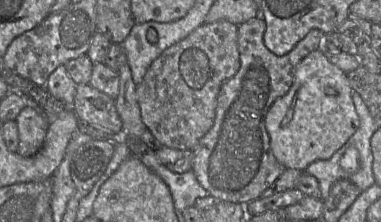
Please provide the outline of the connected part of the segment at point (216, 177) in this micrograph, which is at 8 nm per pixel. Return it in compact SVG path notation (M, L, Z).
M260 16L238 26L240 68L221 86L214 124L192 150L191 171L209 195L245 206L260 198L286 169L270 147L266 115L274 101L291 88L299 63L312 51L323 48L326 36L313 29L290 52L276 56L264 44L265 29L265 21Z

